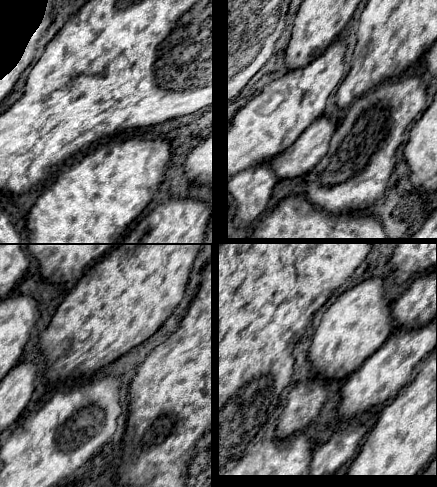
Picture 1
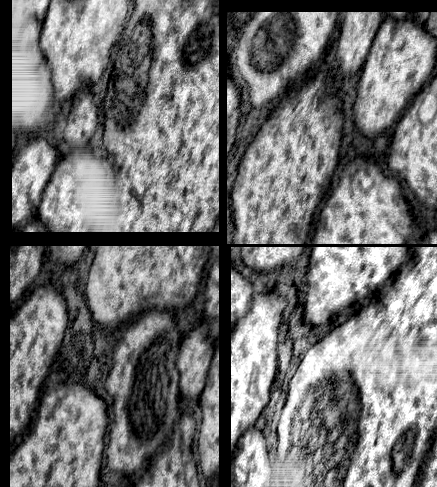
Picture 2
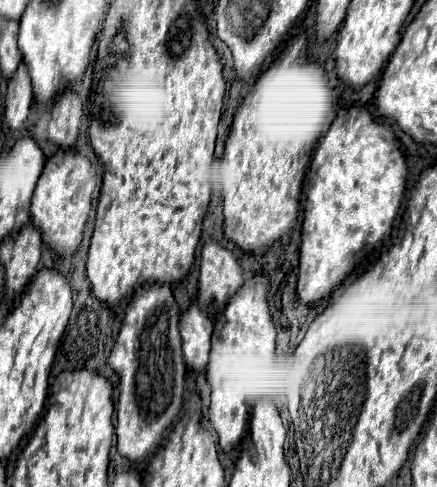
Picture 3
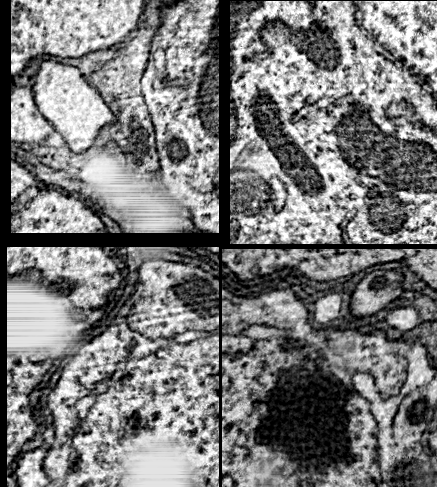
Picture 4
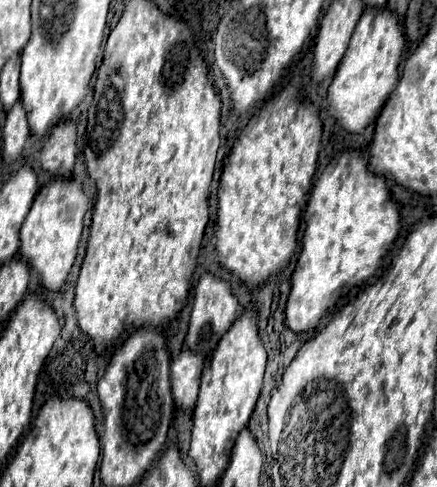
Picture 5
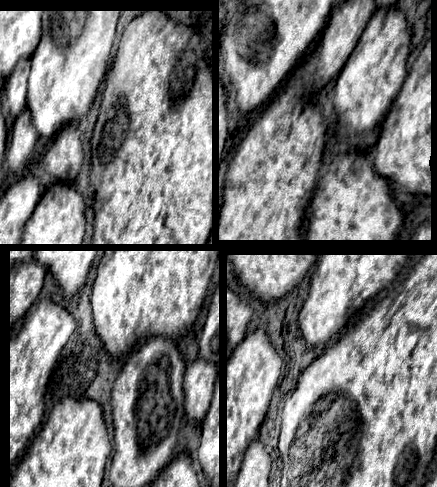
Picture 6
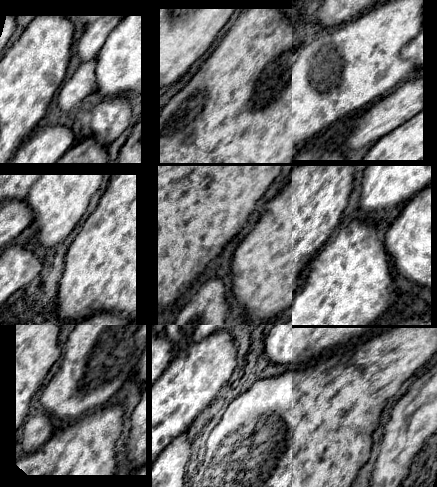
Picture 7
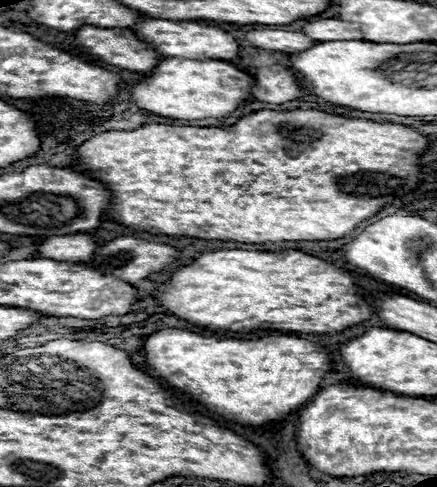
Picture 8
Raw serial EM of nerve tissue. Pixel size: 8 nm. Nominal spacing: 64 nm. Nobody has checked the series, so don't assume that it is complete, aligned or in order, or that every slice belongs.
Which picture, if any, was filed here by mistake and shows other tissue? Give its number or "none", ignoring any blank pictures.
4

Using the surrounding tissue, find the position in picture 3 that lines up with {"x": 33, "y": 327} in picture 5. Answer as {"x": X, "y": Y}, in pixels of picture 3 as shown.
{"x": 49, "y": 302}

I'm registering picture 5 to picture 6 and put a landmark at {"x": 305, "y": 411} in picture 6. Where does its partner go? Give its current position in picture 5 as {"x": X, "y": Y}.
{"x": 295, "y": 401}

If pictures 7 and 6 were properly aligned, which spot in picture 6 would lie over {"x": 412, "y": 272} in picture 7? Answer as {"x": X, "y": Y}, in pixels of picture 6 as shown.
{"x": 410, "y": 188}

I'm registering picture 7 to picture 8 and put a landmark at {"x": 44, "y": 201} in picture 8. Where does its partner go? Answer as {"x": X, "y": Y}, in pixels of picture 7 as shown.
{"x": 104, "y": 350}

